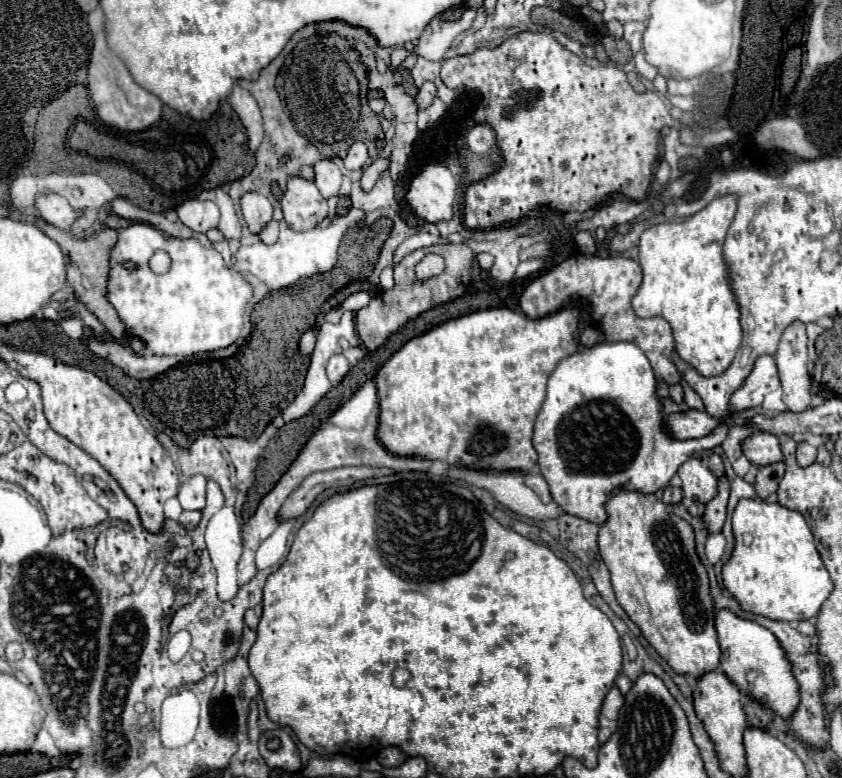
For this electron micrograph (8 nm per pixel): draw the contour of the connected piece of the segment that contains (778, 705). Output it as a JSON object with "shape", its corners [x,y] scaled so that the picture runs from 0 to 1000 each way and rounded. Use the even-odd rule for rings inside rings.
{"shape":[[[854,784],[849,792],[849,805],[856,830],[856,853],[854,853],[856,862],[873,877],[880,877],[878,884],[882,892],[892,892],[897,900],[911,895],[913,910],[920,918],[937,923],[949,905],[949,889],[947,889],[947,877],[939,866],[939,853],[937,848],[932,848],[932,841],[923,828],[923,820],[911,807],[901,805],[899,799],[885,797],[868,784]],[[890,861],[899,861],[899,874],[894,884],[887,877]]]}

